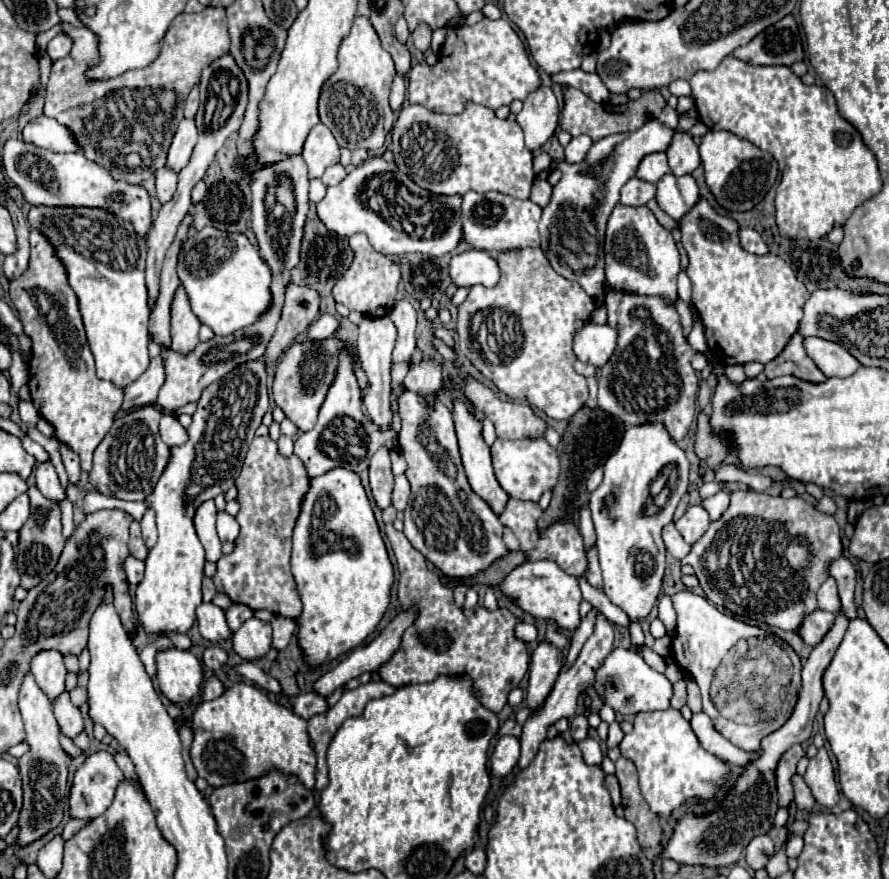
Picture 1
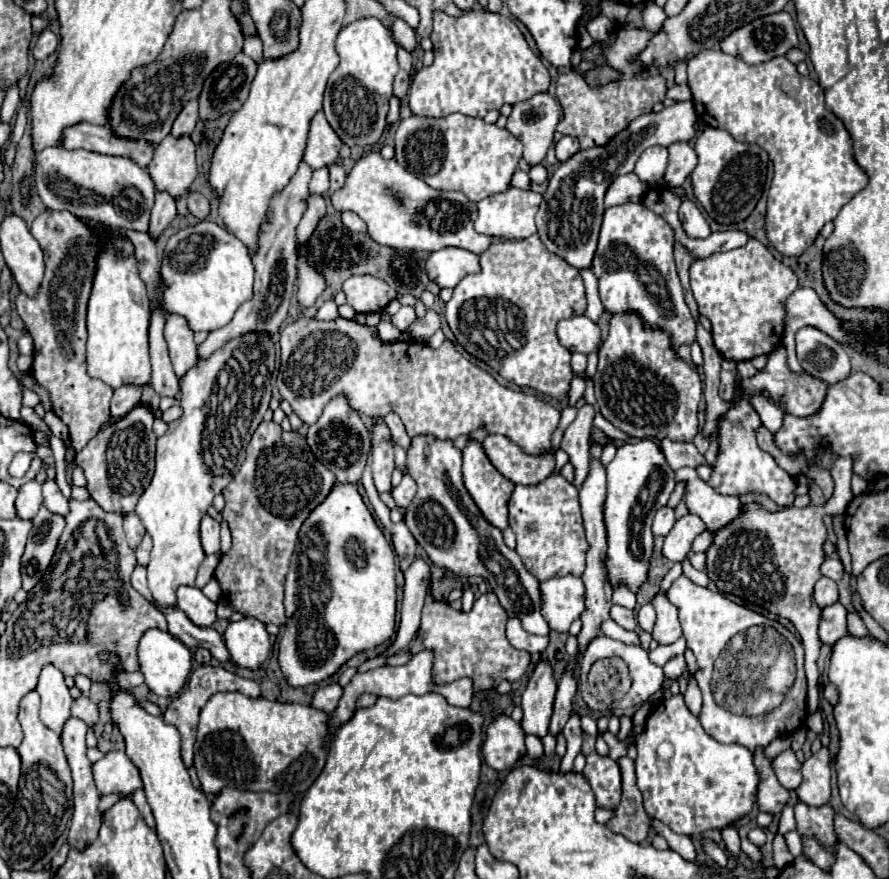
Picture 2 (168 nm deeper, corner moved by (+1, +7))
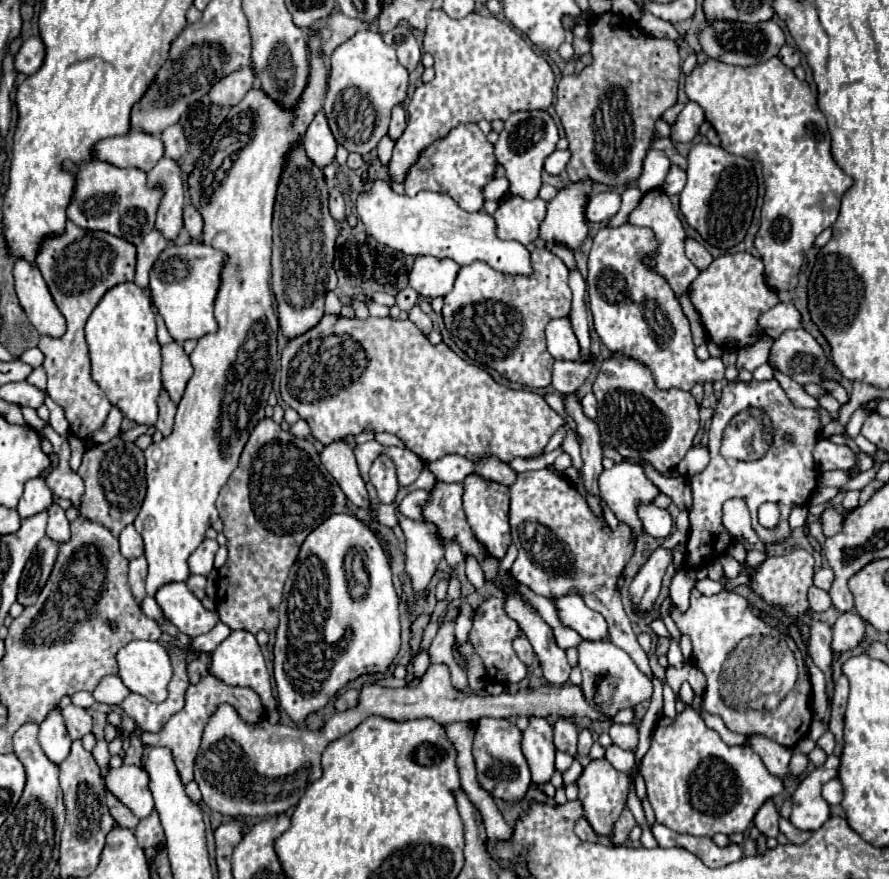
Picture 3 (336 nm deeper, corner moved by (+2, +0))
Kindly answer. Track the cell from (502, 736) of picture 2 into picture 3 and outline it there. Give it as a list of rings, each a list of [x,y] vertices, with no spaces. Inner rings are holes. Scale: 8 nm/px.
[[[480,719],[476,723],[476,735],[472,747],[476,761],[476,775],[478,775],[478,783],[494,797],[506,801],[518,801],[528,791],[530,771],[520,751],[520,741],[522,741],[522,731],[508,719]]]

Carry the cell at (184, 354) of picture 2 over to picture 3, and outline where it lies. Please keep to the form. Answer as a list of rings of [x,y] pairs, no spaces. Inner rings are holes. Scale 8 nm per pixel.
[[[176,341],[162,345],[162,383],[174,403],[180,401],[190,377],[192,365],[184,347]]]

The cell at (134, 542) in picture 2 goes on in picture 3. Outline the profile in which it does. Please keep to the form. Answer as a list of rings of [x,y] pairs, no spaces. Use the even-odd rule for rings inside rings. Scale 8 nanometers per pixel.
[[[128,525],[120,533],[120,551],[126,559],[136,559],[144,555],[144,541],[142,541],[142,535],[134,529],[134,525]]]

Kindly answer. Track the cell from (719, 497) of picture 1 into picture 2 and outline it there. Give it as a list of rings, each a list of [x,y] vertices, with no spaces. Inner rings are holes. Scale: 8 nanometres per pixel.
[[[694,468],[675,470],[675,482],[685,482],[687,510],[699,516],[709,532],[717,532],[741,514],[741,500],[735,496],[721,496],[705,484]]]

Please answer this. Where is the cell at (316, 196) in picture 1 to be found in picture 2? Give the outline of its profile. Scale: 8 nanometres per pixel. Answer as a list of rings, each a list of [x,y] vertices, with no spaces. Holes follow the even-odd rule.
[[[319,168],[313,170],[313,178],[309,182],[309,192],[317,192],[317,194],[325,194],[329,190],[329,168]]]

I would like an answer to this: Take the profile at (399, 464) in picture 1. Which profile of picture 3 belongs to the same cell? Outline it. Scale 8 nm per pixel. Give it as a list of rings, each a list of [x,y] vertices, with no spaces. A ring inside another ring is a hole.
[[[396,507],[398,525],[406,535],[406,573],[412,583],[414,595],[424,595],[440,559],[444,557],[444,547],[438,537],[438,529],[426,521],[414,521],[400,515]]]

